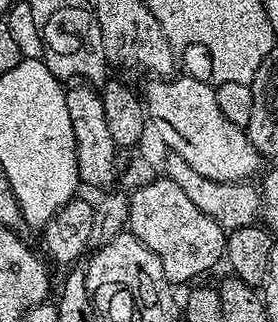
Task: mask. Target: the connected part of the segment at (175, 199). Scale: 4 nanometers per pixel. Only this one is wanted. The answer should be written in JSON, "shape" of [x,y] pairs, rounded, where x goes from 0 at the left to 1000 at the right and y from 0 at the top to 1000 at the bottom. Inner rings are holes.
{"shape":[[[565,550],[460,606],[457,714],[525,773],[540,773],[583,811],[583,848],[597,848],[604,876],[622,885],[644,879],[687,882],[701,854],[734,854],[777,814],[809,801],[806,708],[784,699],[683,612],[669,612],[662,590],[601,550]]]}

